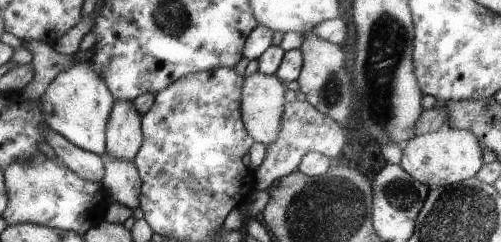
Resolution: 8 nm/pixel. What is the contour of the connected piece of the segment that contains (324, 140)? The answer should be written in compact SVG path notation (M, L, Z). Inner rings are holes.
M295 99L288 102L285 113L283 114L282 132L276 142L267 144L266 158L256 169L256 188L257 190L267 190L272 184L287 176L292 171L298 170L300 161L311 151L316 151L333 158L344 150L346 142L346 128L340 126L336 119L330 118L323 112L316 110L316 107L308 101Z

